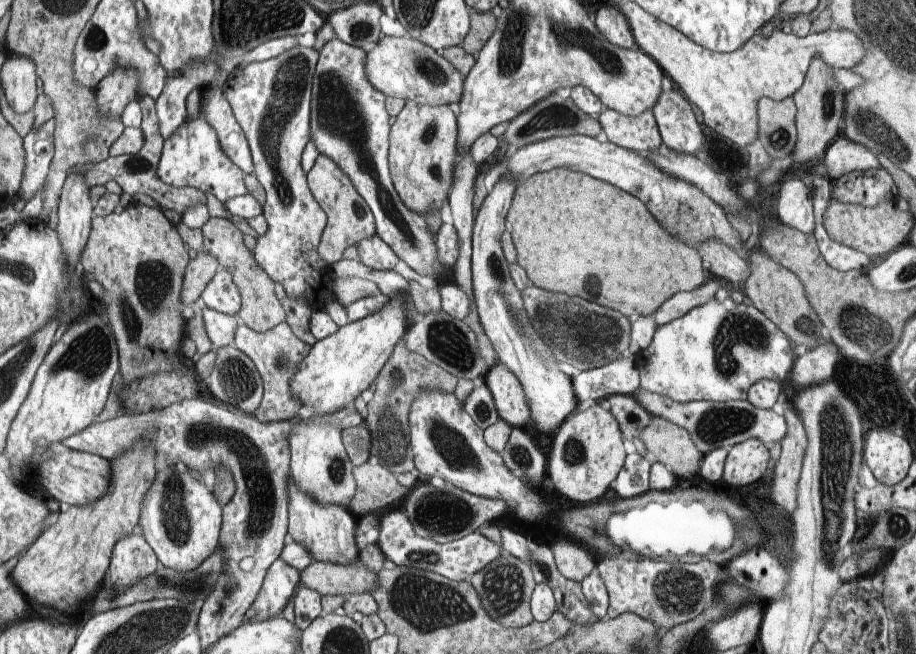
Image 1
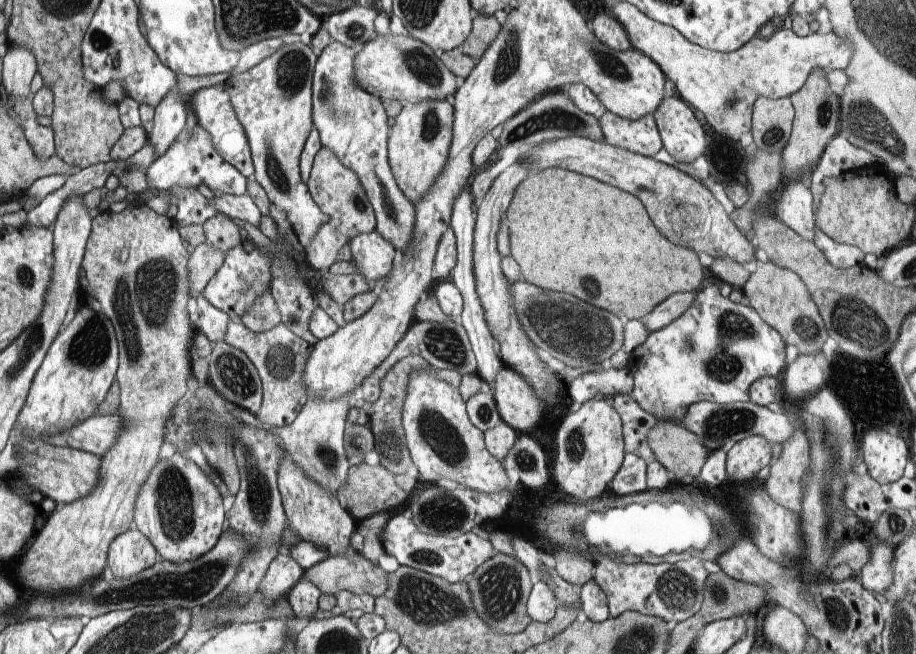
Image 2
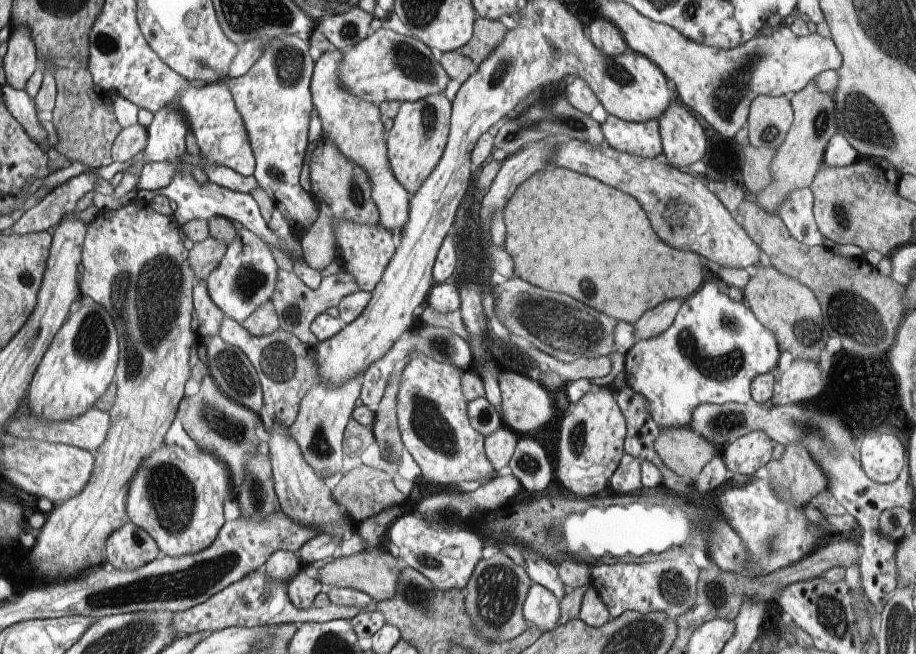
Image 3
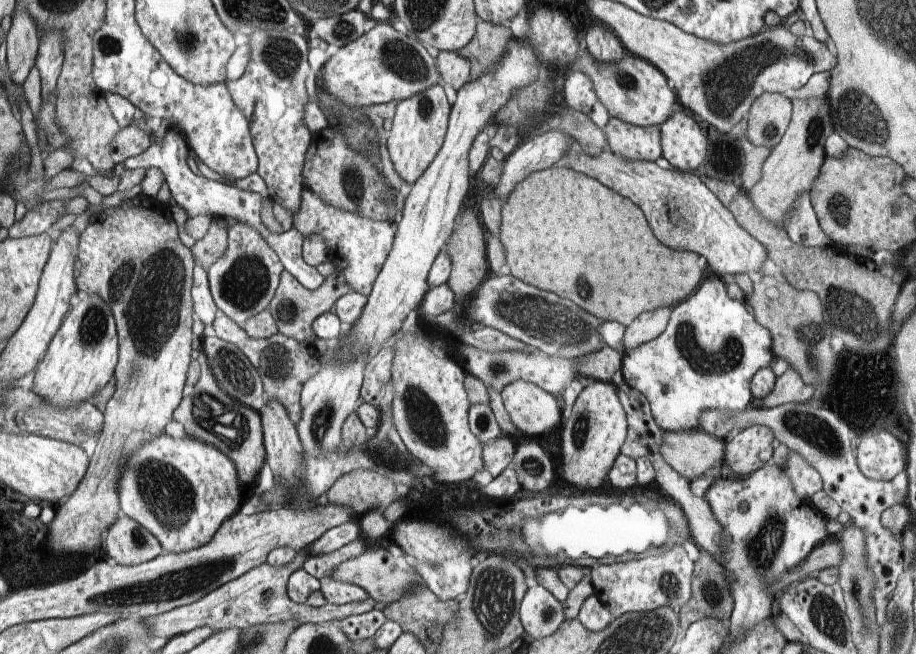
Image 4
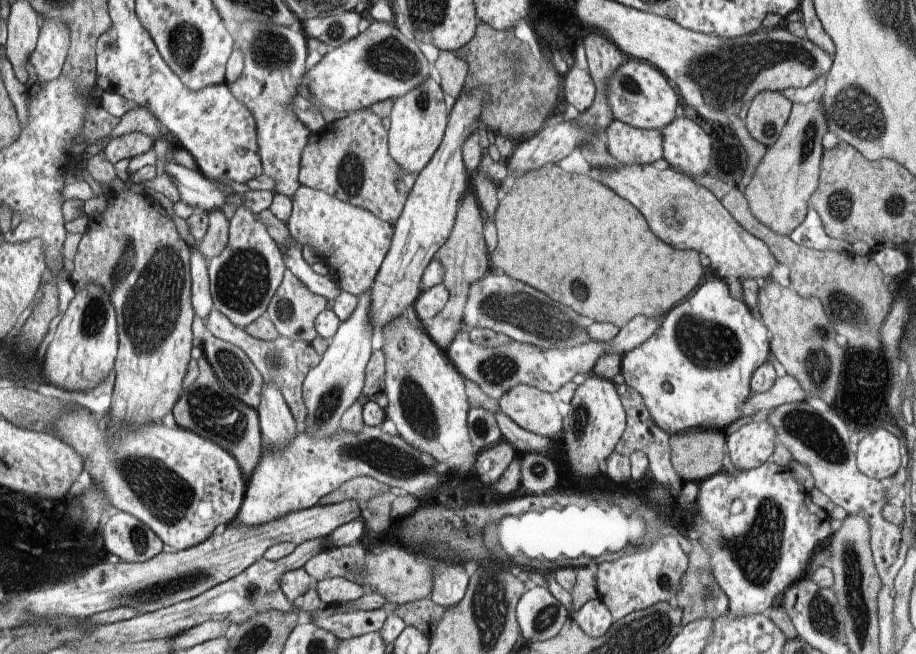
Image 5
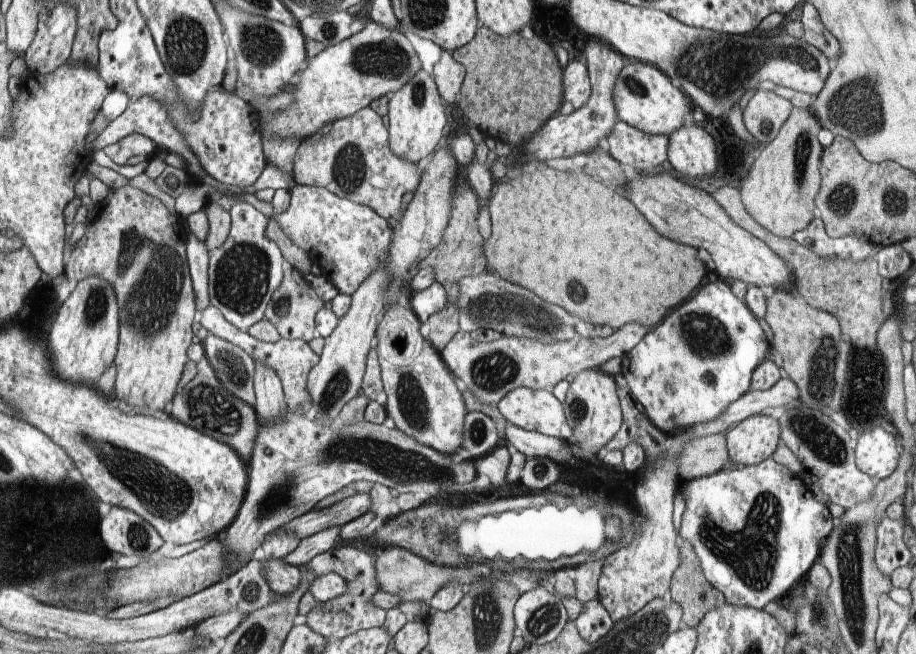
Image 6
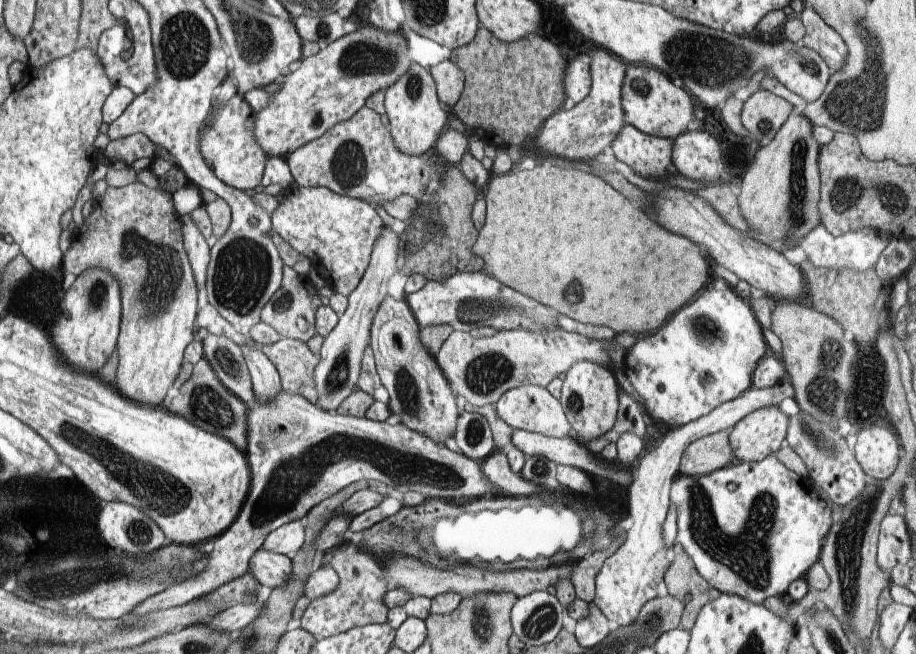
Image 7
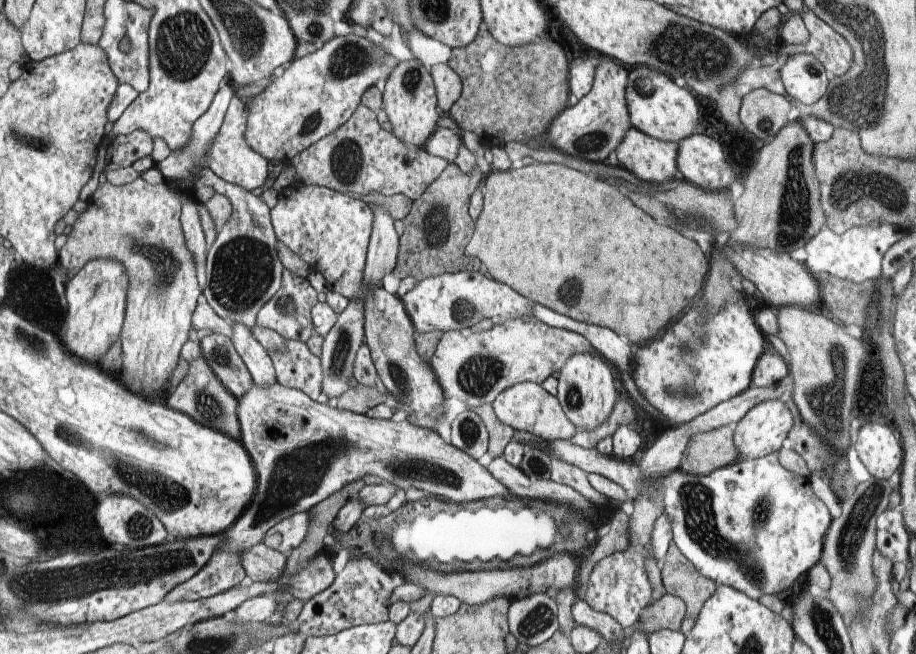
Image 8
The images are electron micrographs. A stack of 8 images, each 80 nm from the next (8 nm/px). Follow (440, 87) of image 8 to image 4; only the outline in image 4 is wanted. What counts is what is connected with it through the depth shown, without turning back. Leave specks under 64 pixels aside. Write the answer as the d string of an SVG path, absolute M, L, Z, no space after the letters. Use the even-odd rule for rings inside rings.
M442 51L435 62L442 85L450 84L458 92L470 81L471 64L458 51Z

